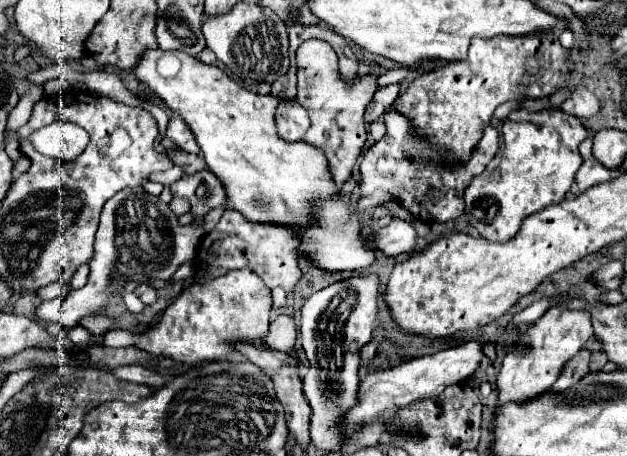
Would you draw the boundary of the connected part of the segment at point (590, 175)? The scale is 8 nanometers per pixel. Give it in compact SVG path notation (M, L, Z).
M589 135L589 137L579 145L579 153L581 153L581 157L583 157L583 165L579 167L579 171L577 171L577 175L575 175L575 181L577 181L577 187L579 187L581 191L585 191L585 189L589 189L589 187L593 187L593 185L597 185L597 183L601 183L601 181L609 181L609 179L611 179L611 171L605 169L605 167L593 157L591 147L593 147L593 139L591 139L591 135Z

